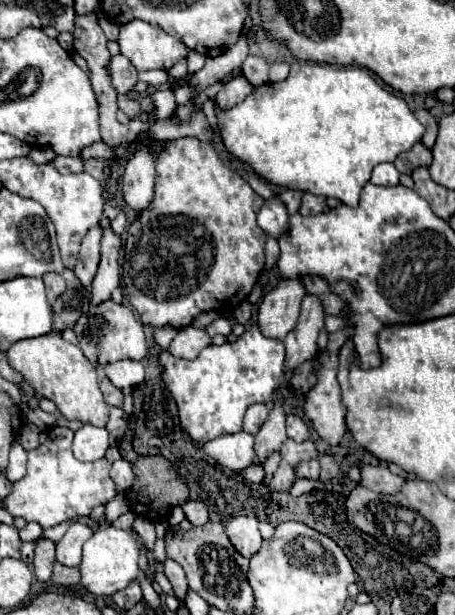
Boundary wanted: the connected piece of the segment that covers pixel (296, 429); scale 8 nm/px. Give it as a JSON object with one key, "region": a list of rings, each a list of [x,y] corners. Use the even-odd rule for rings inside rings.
{"region":[[[295,414],[287,416],[287,436],[295,442],[305,442],[309,440],[309,426]]]}

